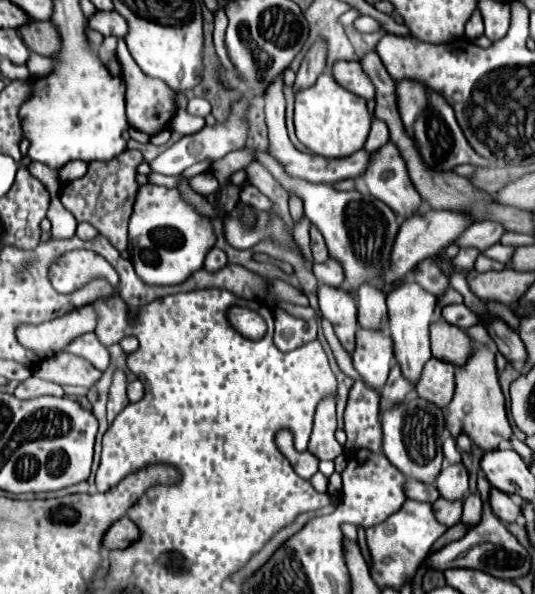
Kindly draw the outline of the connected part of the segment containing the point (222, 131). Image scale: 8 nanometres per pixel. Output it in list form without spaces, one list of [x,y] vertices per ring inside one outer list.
[[[246,99],[232,105],[232,115],[228,117],[226,123],[218,123],[214,127],[204,127],[202,131],[194,133],[194,135],[184,135],[180,141],[176,141],[172,147],[168,147],[166,151],[162,151],[156,159],[152,159],[148,165],[152,171],[158,171],[162,175],[180,175],[184,169],[188,169],[190,165],[198,163],[198,161],[204,161],[204,159],[220,159],[224,157],[226,153],[230,151],[236,151],[236,149],[242,149],[244,143],[246,143],[246,131],[248,131],[248,123],[244,119],[244,109],[246,109]]]

